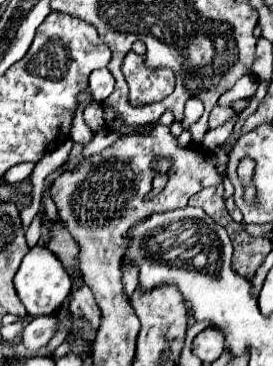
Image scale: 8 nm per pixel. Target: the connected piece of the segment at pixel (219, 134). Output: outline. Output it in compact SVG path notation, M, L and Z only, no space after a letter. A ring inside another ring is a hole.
M243 109L236 110L235 120L226 122L225 124L217 127L213 131L208 131L203 139L203 144L207 150L213 150L216 147L220 147L231 135L234 124Z

